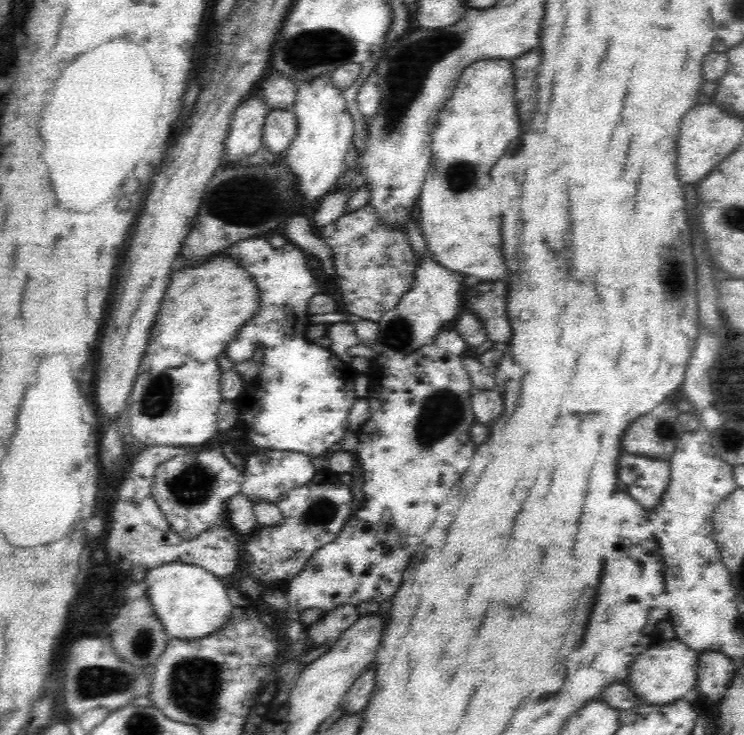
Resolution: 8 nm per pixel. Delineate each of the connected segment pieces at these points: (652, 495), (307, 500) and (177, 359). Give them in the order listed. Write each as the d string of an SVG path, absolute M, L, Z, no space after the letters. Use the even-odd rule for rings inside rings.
M622 452L618 468L620 482L646 510L652 510L662 502L672 478L672 464L668 460Z
M322 478L310 482L306 486L298 486L296 490L288 490L280 496L278 506L282 510L282 522L276 526L262 528L244 542L244 548L252 560L252 576L260 584L270 584L276 580L292 580L296 574L308 566L308 560L322 546L332 544L344 526L354 520L356 510L352 508L352 492L346 484L328 484Z
M218 252L218 254L214 254L212 258L208 258L206 262L202 262L200 266L188 266L188 268L184 268L184 270L180 270L180 272L174 272L172 274L172 280L170 280L170 286L168 286L168 290L166 290L166 294L164 294L164 300L162 300L162 304L160 304L160 310L158 310L158 314L156 314L156 320L154 320L154 326L152 326L152 336L150 336L150 340L148 340L148 346L146 346L146 354L144 354L144 358L142 358L142 362L140 362L140 368L138 368L138 378L142 376L142 374L172 374L172 378L184 378L184 370L192 370L192 366L204 366L206 362L212 362L212 360L216 360L216 364L218 364L218 356L224 352L226 354L226 344L230 342L230 338L234 338L236 334L240 334L240 328L244 326L244 324L240 324L240 322L248 322L250 318L254 318L256 314L258 314L258 310L260 310L260 288L256 286L256 282L254 282L254 278L248 274L248 270L246 268L242 268L236 260L232 260L232 258L228 258L228 256L222 256L222 252Z

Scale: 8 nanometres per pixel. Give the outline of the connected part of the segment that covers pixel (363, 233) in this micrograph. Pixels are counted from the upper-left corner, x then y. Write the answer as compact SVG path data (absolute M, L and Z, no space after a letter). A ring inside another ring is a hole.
M364 206L354 214L346 214L318 232L332 246L332 262L336 268L334 284L340 288L344 310L370 322L380 322L388 310L394 310L404 294L412 288L418 256L406 234L388 230L376 220L376 210Z

